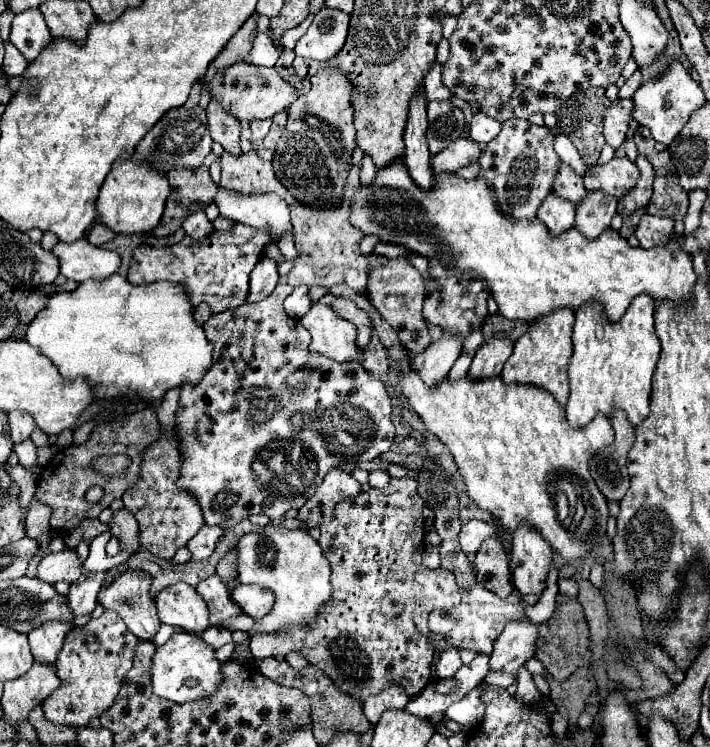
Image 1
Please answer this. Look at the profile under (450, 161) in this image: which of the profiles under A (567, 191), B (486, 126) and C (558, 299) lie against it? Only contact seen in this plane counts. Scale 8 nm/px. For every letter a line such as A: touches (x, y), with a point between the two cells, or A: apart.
A: apart
B: touches (473, 140)
C: touches (443, 173)

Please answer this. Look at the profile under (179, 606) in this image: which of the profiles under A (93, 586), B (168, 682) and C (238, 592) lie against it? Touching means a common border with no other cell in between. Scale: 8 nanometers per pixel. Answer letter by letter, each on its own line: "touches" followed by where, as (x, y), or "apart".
A: apart
B: touches (190, 632)
C: apart

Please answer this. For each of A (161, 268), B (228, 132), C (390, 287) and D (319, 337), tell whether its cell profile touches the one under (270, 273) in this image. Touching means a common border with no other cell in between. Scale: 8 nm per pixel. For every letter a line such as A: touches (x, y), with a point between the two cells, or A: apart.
A: touches (249, 277)
B: apart
C: apart
D: apart

